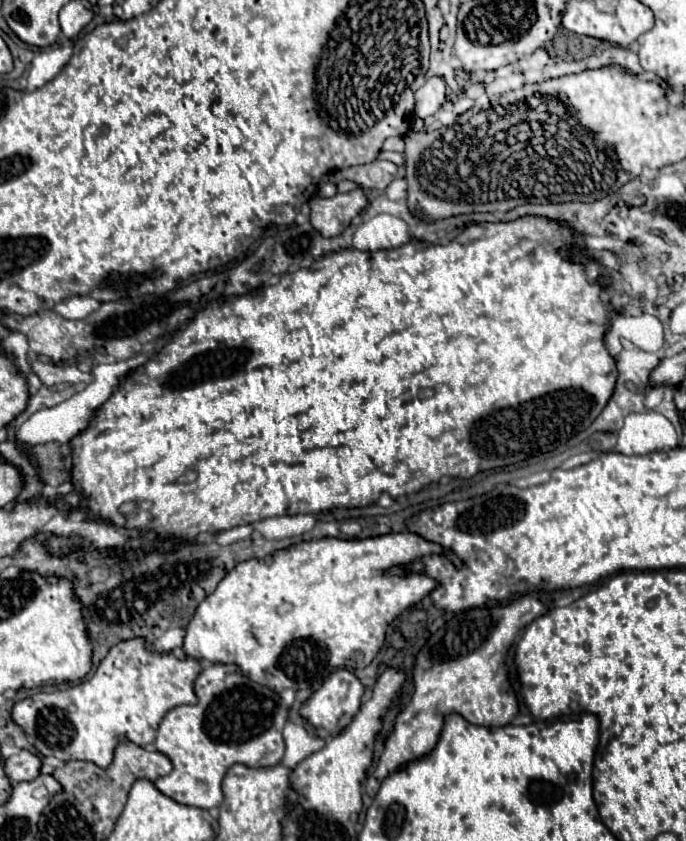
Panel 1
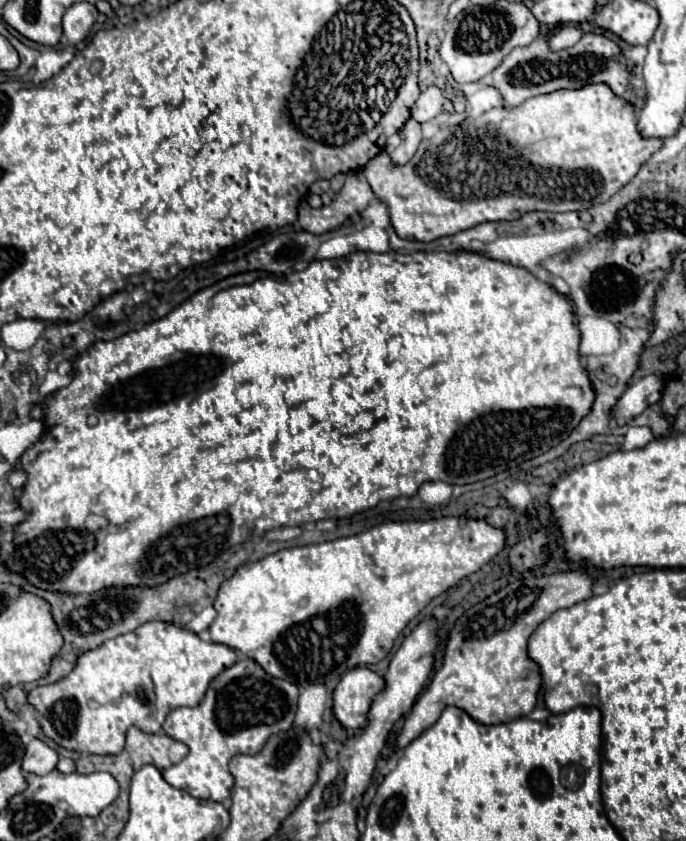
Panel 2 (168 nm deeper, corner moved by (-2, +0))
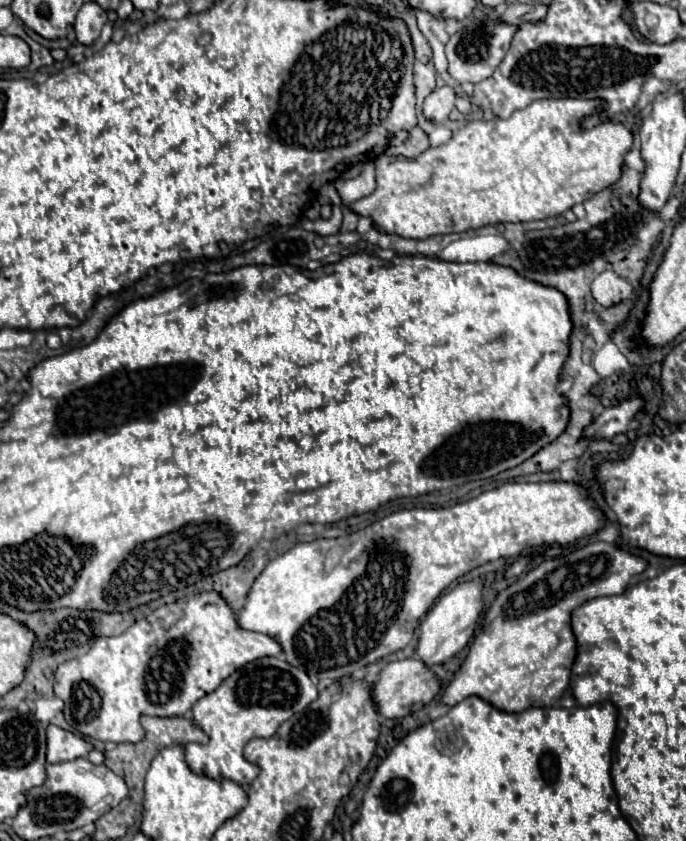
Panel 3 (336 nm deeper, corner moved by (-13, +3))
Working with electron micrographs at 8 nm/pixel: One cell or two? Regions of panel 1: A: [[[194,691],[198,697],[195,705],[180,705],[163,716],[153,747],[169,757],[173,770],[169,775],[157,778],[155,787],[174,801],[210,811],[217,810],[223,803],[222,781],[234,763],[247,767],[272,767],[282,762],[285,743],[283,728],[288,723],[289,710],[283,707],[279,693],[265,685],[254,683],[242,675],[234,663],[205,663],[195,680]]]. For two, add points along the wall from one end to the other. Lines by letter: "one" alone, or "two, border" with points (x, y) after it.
A: one

